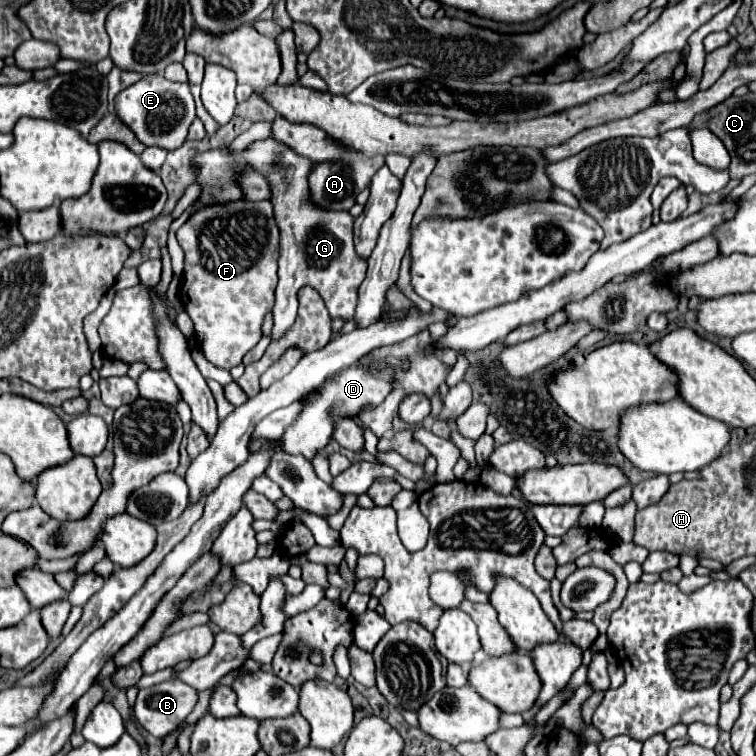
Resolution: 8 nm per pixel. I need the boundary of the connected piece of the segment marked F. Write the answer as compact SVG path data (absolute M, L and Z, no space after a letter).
M238 201L228 205L204 207L178 229L176 237L186 253L180 301L194 321L198 347L212 365L220 369L232 369L234 365L240 365L242 357L260 341L262 319L274 307L274 289L278 283L278 225L274 223L272 203Z

